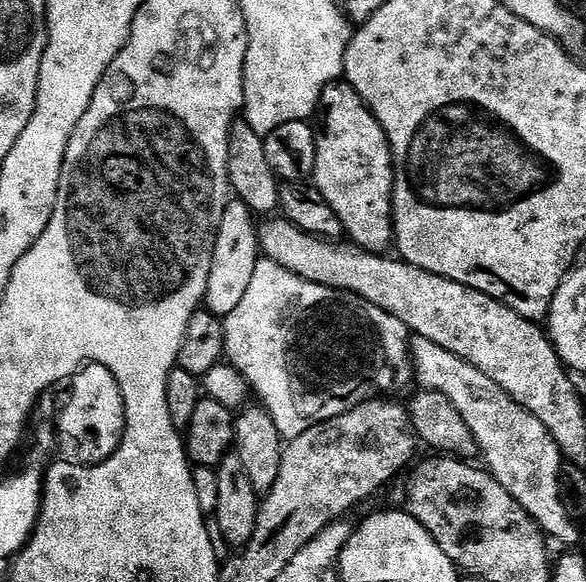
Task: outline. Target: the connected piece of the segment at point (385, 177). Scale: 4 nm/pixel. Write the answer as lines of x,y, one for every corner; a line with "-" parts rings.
346,80
331,82
325,92
321,92
318,118
314,186
321,196
325,196
329,208
337,212
344,235
354,245
371,254
390,251
395,237
395,222
391,218
395,164
391,160
391,145
383,125

